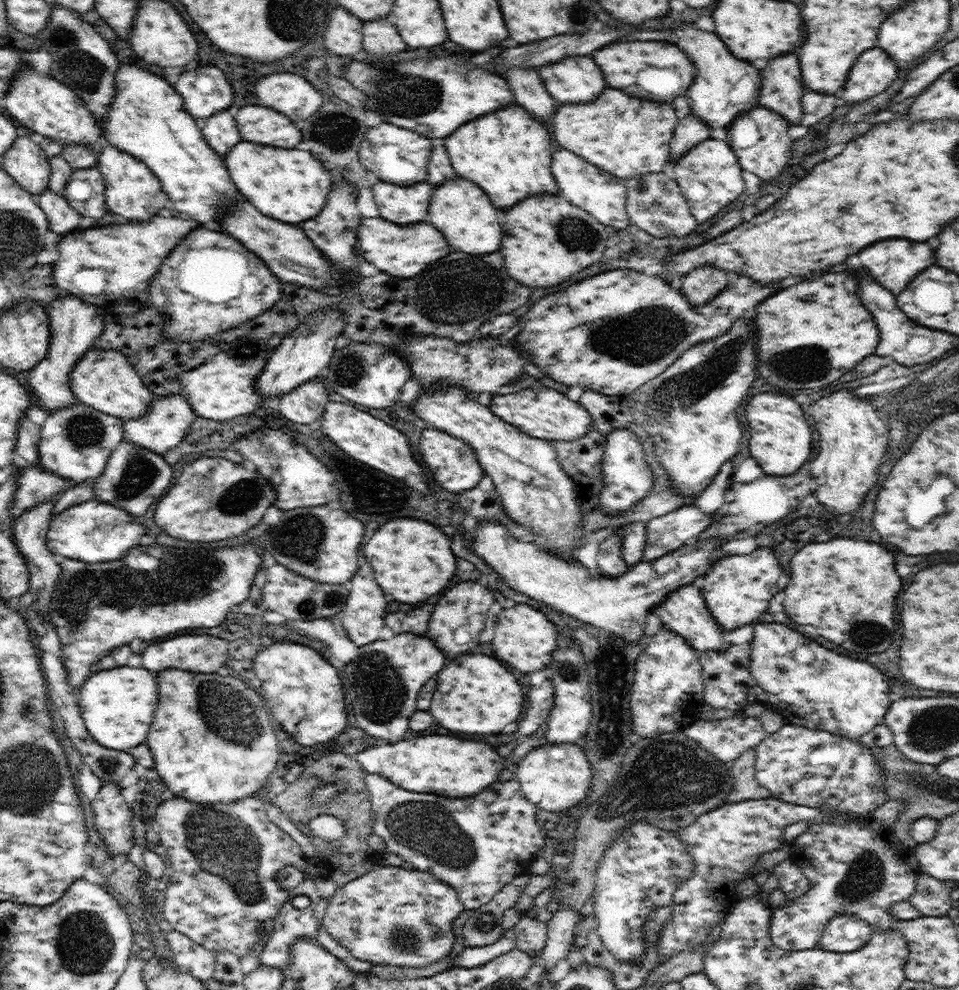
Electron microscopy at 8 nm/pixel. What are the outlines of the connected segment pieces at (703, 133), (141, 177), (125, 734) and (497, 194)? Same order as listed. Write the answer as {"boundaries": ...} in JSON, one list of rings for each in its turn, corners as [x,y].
{"boundaries":[[[[690,113],[683,119],[678,119],[675,126],[675,136],[670,142],[670,162],[678,163],[686,151],[692,150],[699,142],[710,139],[711,128],[699,116]]],[[[110,146],[99,152],[96,166],[105,180],[105,203],[109,212],[120,214],[128,220],[150,222],[158,210],[170,205],[169,196],[162,190],[160,181],[146,164],[133,158],[131,154]]],[[[120,666],[91,675],[80,690],[80,710],[88,732],[106,748],[126,750],[146,740],[158,704],[156,678],[146,668]]],[[[518,104],[462,124],[444,144],[455,174],[476,182],[498,208],[510,208],[530,194],[559,190],[550,172],[554,152],[550,134],[542,122]]]]}

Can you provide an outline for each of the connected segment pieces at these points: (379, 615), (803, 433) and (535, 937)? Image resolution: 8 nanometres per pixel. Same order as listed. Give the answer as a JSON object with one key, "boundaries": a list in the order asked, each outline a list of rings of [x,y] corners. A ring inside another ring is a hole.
{"boundaries":[[[[362,552],[358,554],[358,564],[360,564],[360,570],[352,578],[352,588],[349,590],[346,608],[343,610],[340,620],[342,620],[342,626],[347,631],[348,638],[360,647],[380,639],[380,632],[385,626],[384,620],[388,614],[388,606],[384,600],[384,592],[376,584],[374,572],[372,572],[370,564],[364,560]]],[[[766,392],[756,394],[748,402],[746,418],[750,426],[750,454],[756,458],[758,466],[766,474],[774,476],[786,476],[796,472],[810,458],[812,452],[812,432],[808,422],[804,420],[802,408],[798,402],[794,402],[794,394],[786,396],[788,392]]],[[[523,913],[513,928],[517,947],[527,955],[538,958],[547,941],[547,920],[539,921],[535,916]]]]}

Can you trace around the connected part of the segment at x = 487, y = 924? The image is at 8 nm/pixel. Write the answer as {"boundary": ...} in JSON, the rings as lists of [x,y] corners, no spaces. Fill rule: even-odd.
{"boundary":[[[531,874],[514,877],[505,884],[486,904],[475,908],[463,925],[465,944],[471,947],[490,946],[498,942],[503,933],[502,914],[515,907],[518,897],[530,880]]]}

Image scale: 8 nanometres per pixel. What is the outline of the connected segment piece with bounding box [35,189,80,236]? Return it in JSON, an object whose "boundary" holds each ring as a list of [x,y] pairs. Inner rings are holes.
{"boundary":[[[47,189],[38,194],[35,199],[40,208],[46,213],[50,230],[53,233],[62,236],[72,232],[74,228],[78,228],[80,214],[70,206],[64,195],[58,195]]]}

